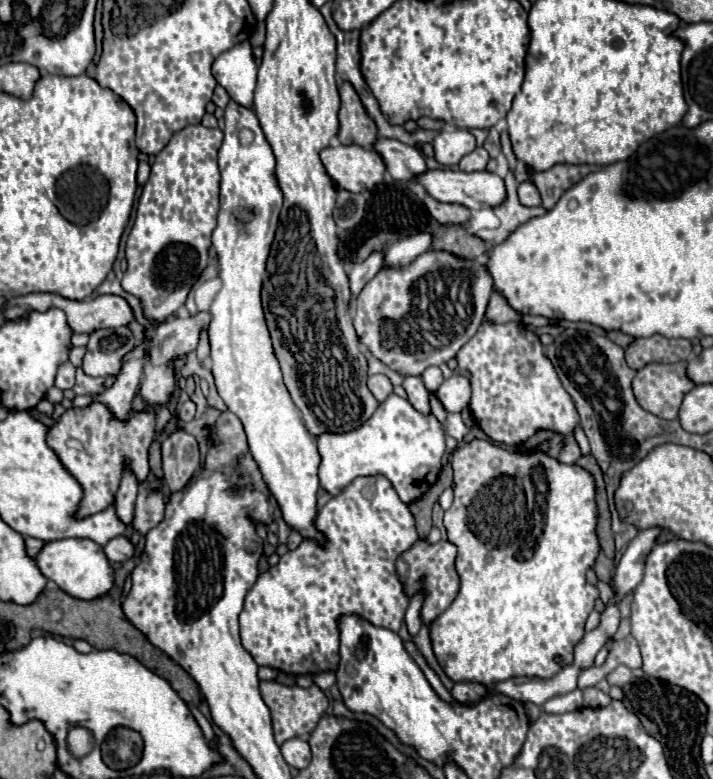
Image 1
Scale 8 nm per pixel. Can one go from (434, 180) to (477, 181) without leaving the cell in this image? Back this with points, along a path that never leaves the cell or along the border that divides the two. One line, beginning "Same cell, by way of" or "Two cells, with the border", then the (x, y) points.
Same cell, by way of (448, 176)

